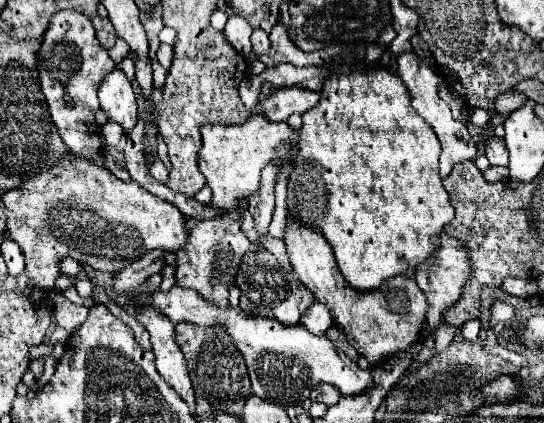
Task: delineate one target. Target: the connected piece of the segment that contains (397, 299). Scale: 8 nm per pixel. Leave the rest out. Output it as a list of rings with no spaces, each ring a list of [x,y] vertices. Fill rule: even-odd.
[[[287,215],[283,241],[287,245],[289,263],[299,275],[299,281],[315,295],[317,301],[329,307],[339,331],[359,351],[359,355],[363,355],[371,363],[371,367],[377,365],[383,357],[409,349],[419,341],[419,331],[425,325],[427,301],[413,277],[397,275],[385,281],[379,289],[359,291],[347,285],[343,275],[339,273],[331,245],[313,227],[307,227],[297,217]]]

